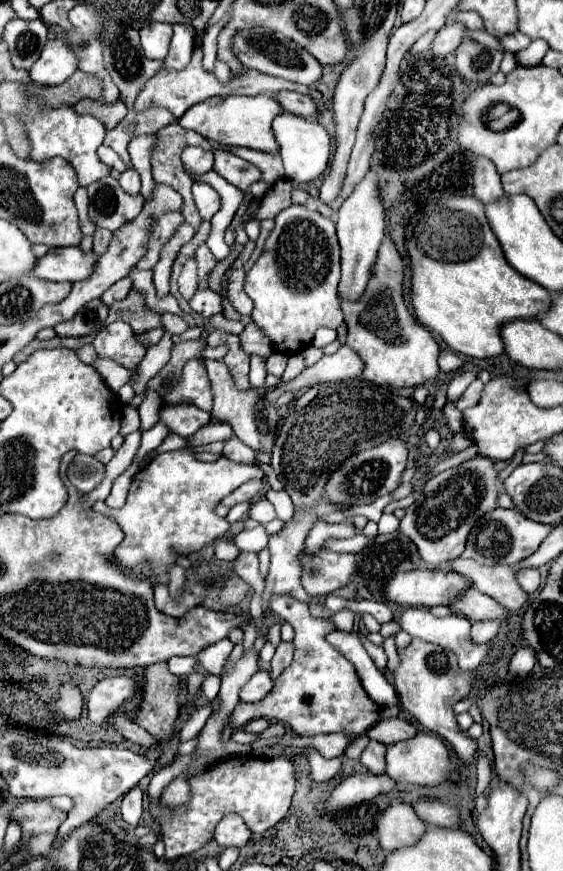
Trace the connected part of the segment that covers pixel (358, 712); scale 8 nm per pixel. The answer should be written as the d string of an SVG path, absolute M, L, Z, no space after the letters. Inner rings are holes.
M274 596L270 602L272 612L292 624L294 636L294 662L274 680L272 690L256 704L238 702L230 716L232 728L242 728L254 718L270 718L288 724L296 734L328 734L328 732L348 732L350 736L364 734L378 718L380 706L376 706L364 692L360 678L352 666L328 640L326 636L336 630L334 622L324 618L314 618L308 604L296 602L290 596Z

